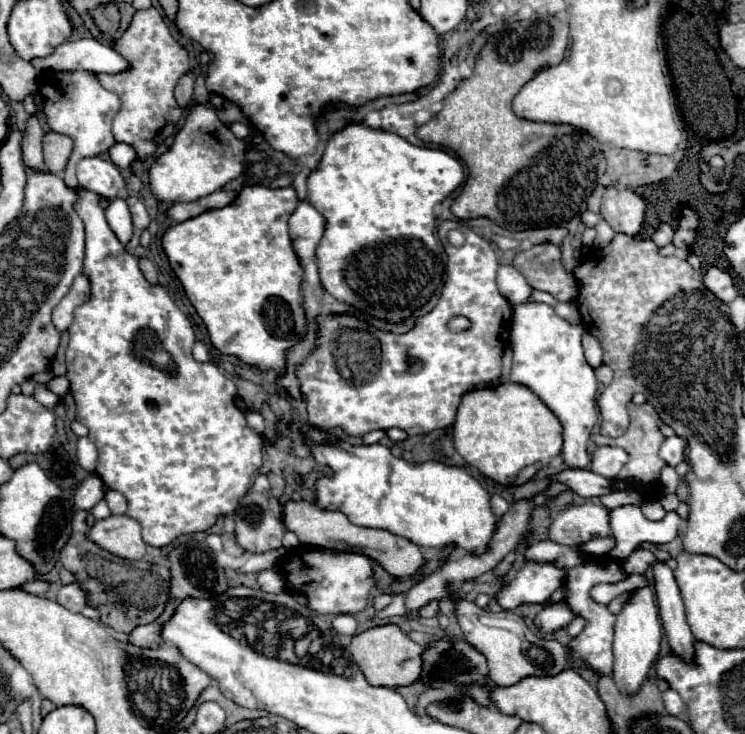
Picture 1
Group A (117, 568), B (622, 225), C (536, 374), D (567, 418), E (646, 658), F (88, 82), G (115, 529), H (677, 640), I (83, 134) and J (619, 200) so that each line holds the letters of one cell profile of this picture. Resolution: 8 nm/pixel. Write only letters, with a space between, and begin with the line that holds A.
A
B J
C D
E
F I
G
H

